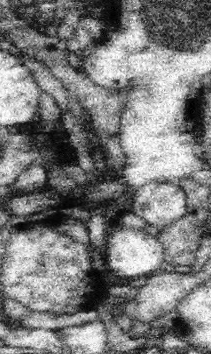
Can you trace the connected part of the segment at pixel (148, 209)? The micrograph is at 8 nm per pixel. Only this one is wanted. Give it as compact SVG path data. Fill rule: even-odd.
M169 180L148 181L131 197L132 211L141 216L152 231L167 227L187 213L185 192L178 183Z

